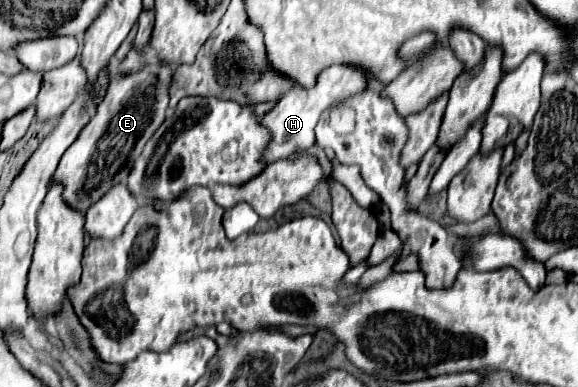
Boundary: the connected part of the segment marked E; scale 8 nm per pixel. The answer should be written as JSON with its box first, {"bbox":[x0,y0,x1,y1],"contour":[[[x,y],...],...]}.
{"bbox":[50,65,172,213],"contour":[[[116,65],[110,67],[110,85],[96,107],[94,117],[82,129],[80,137],[66,149],[50,181],[64,187],[64,203],[80,213],[86,213],[88,207],[114,185],[126,181],[146,141],[162,125],[170,101],[168,89],[172,81],[172,69],[168,65],[144,65],[140,71],[126,77],[116,77]]]}

